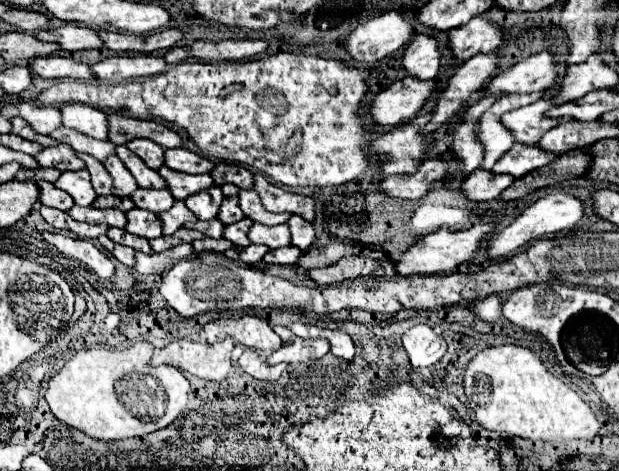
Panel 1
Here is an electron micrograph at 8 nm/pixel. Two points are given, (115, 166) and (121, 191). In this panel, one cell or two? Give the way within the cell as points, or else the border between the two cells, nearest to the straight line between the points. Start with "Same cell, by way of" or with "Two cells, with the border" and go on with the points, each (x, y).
Same cell, by way of (125, 179)

